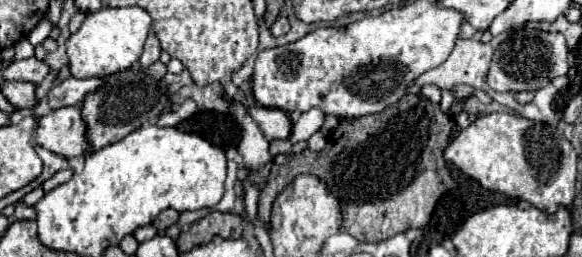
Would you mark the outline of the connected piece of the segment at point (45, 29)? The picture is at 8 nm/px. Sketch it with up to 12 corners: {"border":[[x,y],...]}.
{"border":[[43,18],[33,32],[29,42],[37,46],[51,32],[51,22]]}

